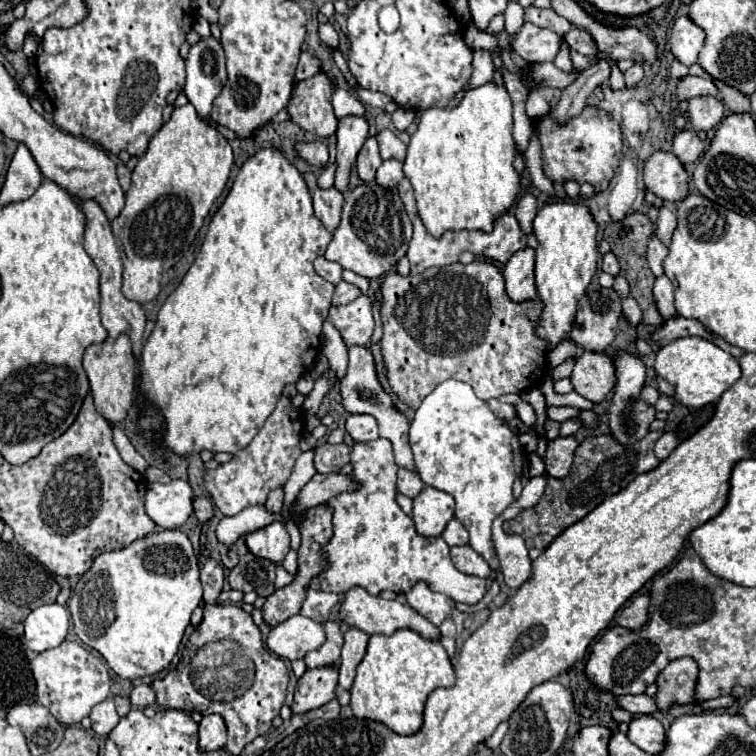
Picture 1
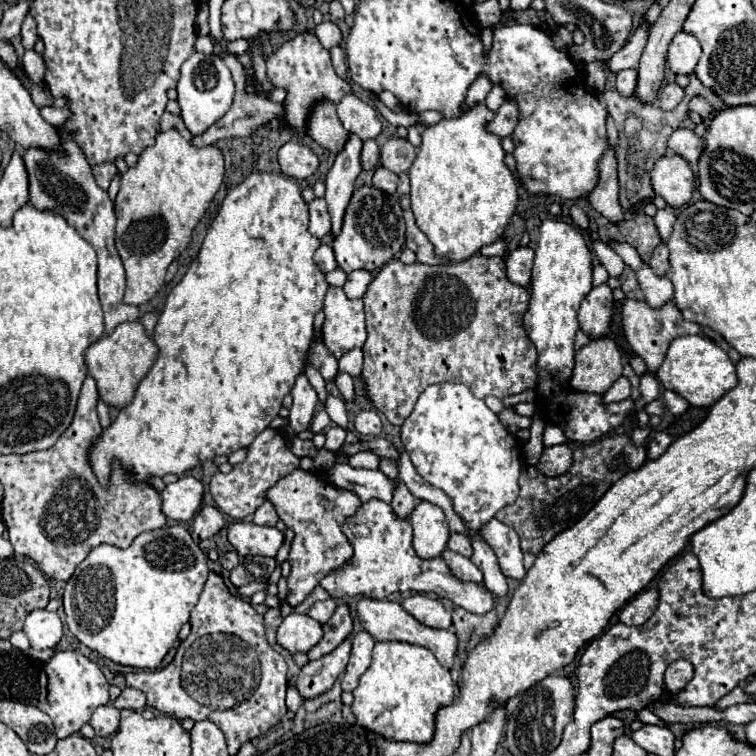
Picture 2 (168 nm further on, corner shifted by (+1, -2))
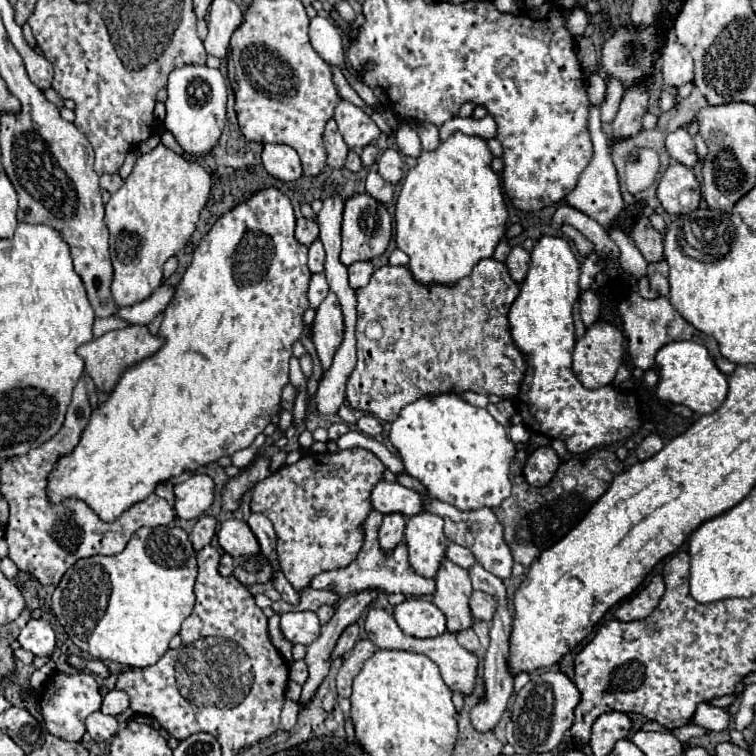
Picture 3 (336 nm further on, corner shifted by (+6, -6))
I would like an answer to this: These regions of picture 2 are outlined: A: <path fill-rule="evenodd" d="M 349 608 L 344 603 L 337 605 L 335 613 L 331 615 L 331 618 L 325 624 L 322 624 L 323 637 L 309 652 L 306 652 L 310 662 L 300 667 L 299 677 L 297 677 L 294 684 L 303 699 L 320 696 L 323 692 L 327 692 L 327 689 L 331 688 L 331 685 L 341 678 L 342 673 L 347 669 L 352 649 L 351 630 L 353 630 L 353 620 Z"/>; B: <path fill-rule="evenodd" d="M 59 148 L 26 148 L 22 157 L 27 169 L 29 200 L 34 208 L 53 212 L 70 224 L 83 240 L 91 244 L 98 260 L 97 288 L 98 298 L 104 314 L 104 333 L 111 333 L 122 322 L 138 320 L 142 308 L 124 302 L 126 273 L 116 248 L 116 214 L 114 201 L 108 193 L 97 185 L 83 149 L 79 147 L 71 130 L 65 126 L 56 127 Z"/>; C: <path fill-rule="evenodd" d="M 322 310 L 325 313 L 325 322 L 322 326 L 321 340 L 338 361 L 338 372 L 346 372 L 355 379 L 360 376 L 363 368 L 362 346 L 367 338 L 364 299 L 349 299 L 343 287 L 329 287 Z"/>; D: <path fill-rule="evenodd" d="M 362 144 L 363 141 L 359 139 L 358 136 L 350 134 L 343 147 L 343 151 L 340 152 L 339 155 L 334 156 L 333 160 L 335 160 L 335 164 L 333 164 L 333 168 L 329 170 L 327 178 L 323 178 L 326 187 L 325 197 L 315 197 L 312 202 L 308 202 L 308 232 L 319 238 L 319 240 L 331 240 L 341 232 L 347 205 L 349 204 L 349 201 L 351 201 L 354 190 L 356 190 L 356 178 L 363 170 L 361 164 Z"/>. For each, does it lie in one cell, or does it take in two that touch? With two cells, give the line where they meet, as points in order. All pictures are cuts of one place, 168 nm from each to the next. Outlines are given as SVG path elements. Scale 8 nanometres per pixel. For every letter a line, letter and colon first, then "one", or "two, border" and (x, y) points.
A: two, border (351, 635), (345, 637), (331, 651), (310, 660)
B: one
C: two, border (361, 348), (354, 347), (348, 349), (338, 360)
D: two, border (324, 198), (330, 220), (329, 239)

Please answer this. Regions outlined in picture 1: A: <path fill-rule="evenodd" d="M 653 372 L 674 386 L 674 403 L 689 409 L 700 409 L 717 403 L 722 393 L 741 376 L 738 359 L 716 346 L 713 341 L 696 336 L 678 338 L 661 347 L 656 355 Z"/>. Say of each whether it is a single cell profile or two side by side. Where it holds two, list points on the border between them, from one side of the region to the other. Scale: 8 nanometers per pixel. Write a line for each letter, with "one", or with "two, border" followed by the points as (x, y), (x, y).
A: one

